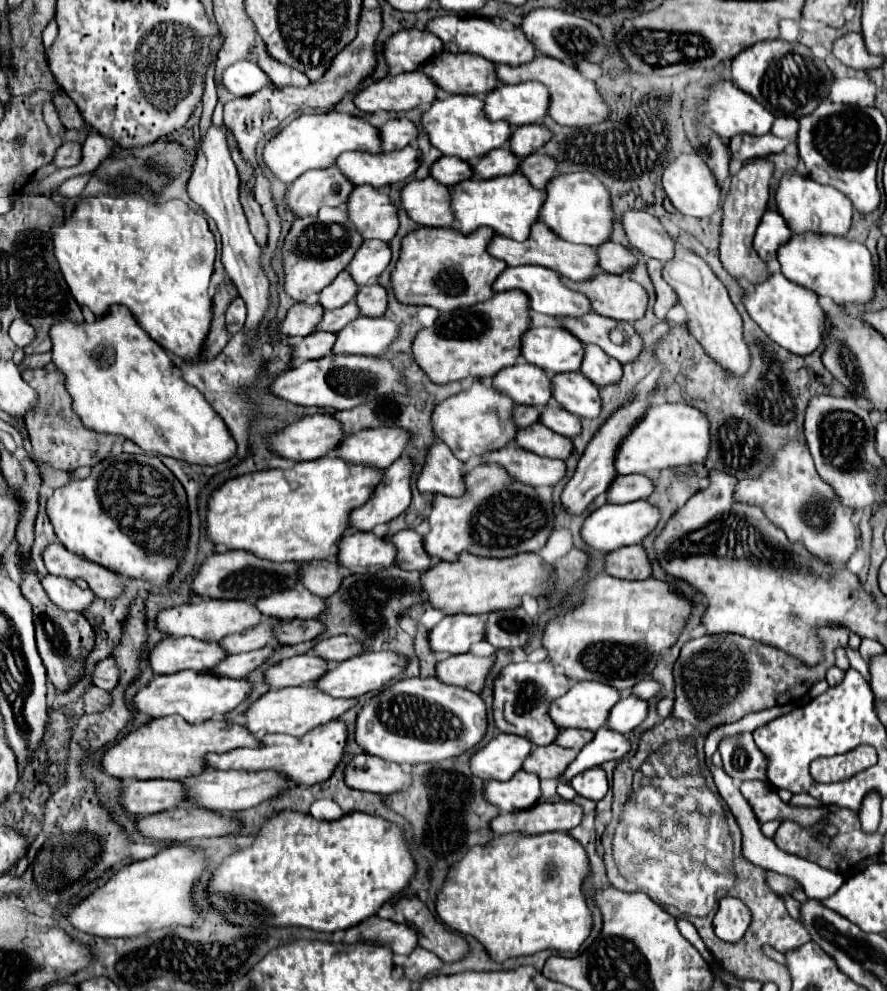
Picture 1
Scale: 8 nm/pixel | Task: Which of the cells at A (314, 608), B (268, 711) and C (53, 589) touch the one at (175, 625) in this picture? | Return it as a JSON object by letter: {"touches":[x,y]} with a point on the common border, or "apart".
{"A":{"touches":[257,609]},"B":"apart","C":"apart"}

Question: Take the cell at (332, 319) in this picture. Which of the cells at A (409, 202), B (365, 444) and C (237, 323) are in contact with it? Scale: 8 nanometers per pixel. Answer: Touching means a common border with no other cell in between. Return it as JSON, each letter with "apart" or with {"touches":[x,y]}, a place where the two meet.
{"A":"apart","B":"apart","C":"apart"}

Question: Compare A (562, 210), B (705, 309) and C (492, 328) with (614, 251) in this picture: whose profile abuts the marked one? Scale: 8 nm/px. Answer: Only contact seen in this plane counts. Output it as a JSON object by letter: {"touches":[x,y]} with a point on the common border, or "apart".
{"A":{"touches":[602,243]},"B":"apart","C":"apart"}

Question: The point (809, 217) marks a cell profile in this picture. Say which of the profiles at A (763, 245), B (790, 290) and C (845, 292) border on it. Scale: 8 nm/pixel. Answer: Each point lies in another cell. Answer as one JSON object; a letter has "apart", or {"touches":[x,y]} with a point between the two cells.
{"A":{"touches":[784,220]},"B":"apart","C":{"touches":[819,232]}}

